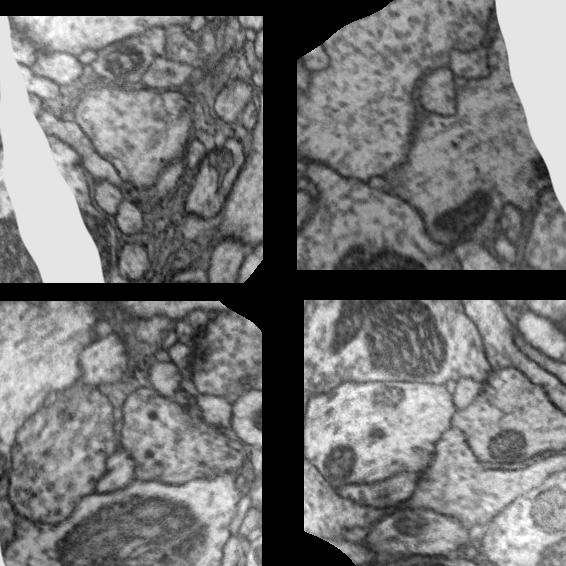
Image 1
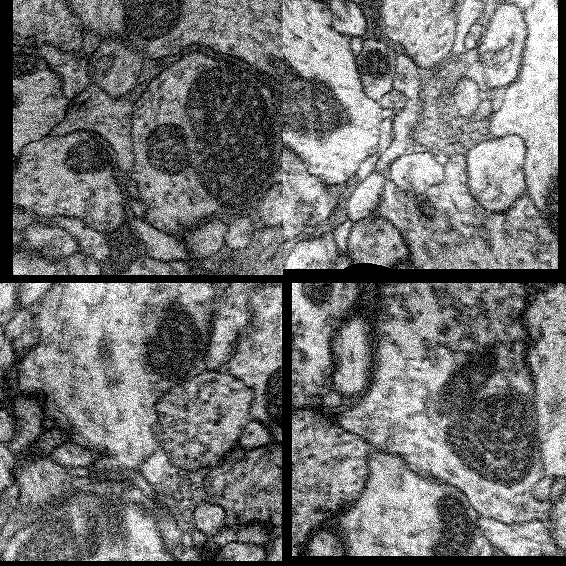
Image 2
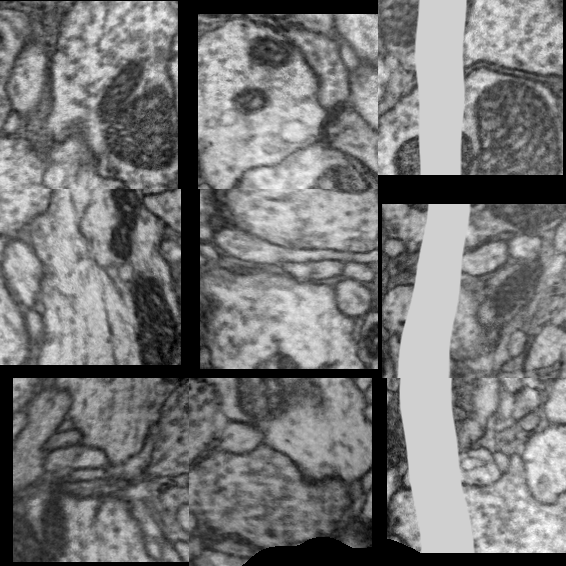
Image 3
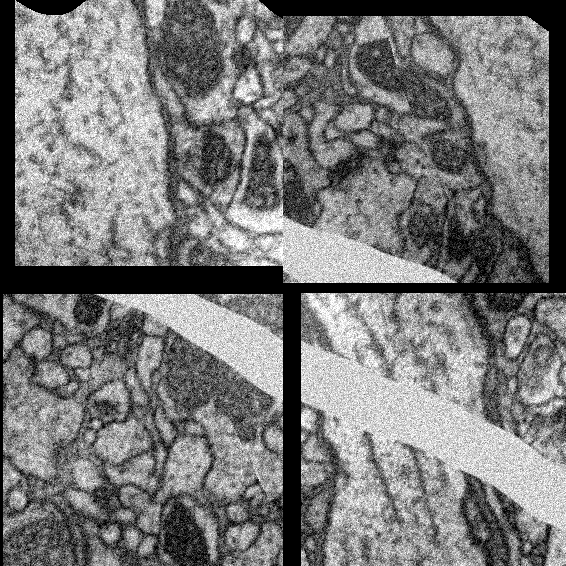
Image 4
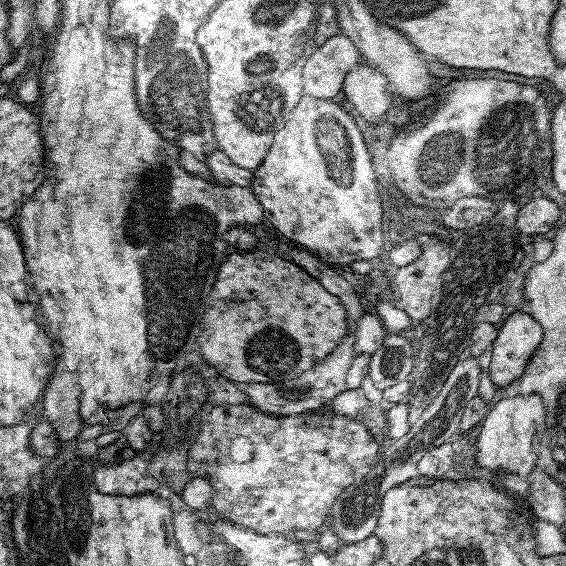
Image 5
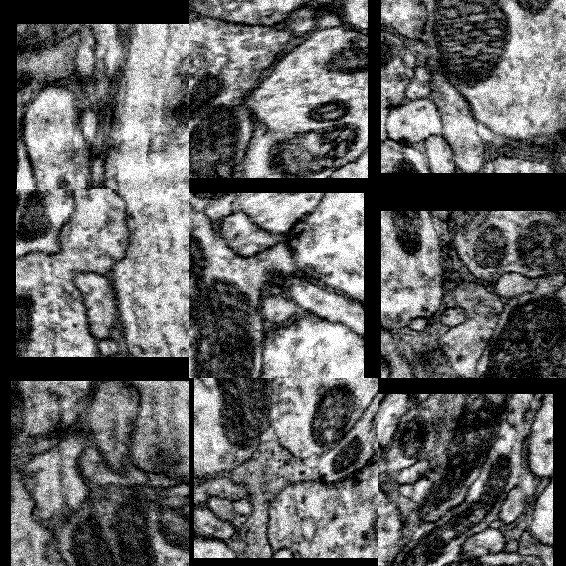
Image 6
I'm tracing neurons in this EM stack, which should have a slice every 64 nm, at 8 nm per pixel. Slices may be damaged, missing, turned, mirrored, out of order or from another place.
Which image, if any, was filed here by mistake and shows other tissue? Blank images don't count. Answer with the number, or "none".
4

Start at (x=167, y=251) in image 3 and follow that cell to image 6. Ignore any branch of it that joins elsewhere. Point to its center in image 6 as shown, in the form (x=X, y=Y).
(x=277, y=311)

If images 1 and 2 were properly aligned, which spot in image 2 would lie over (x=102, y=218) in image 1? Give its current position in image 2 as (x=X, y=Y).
(x=229, y=213)

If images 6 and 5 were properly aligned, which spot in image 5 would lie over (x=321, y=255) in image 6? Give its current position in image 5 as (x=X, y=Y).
(x=281, y=206)

